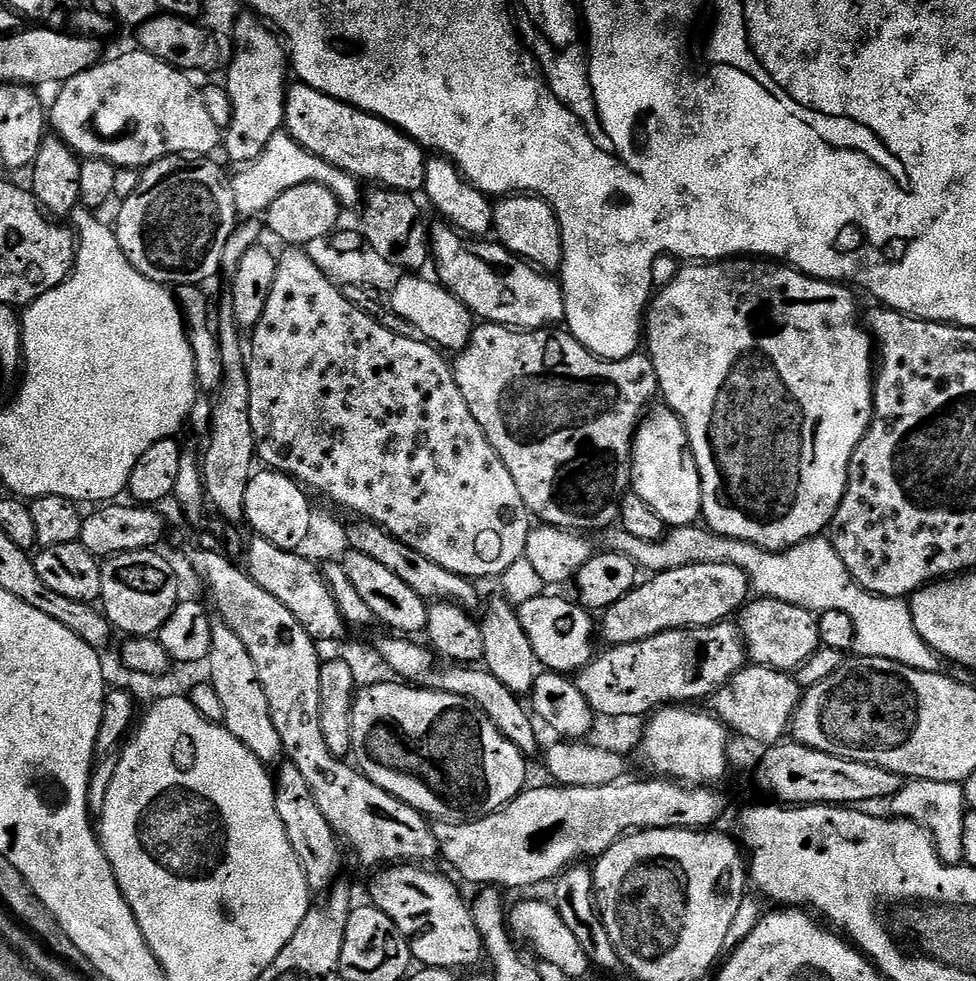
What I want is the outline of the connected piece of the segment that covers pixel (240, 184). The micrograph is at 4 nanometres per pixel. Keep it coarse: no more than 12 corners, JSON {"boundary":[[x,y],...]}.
{"boundary":[[284,130],[274,134],[231,186],[237,213],[267,213],[278,194],[311,180],[341,205],[361,185],[310,154]]}

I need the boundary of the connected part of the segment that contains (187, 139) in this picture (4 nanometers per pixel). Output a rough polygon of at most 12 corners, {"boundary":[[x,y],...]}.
{"boundary":[[139,50],[65,80],[51,131],[143,170],[221,147],[203,91]]}

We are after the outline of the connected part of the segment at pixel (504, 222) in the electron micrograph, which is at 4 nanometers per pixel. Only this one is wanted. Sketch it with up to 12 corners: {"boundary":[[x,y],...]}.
{"boundary":[[541,196],[495,201],[495,239],[541,270],[564,262],[564,234]]}

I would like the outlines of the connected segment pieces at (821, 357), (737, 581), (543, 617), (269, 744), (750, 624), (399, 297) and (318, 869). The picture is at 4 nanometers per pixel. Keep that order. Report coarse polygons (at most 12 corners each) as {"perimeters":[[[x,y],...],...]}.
{"perimeters":[[[692,262],[646,353],[702,520],[785,552],[872,425],[849,285]],[[730,563],[659,572],[605,609],[607,645],[723,623],[749,601]],[[543,594],[519,605],[545,669],[576,674],[594,659],[592,616]],[[212,621],[207,679],[224,727],[264,765],[284,756],[258,666]],[[756,598],[739,613],[749,661],[779,672],[821,647],[817,613]],[[404,274],[392,312],[448,354],[472,341],[471,310],[435,279]],[[298,766],[274,776],[278,818],[313,893],[327,893],[341,841]]]}

